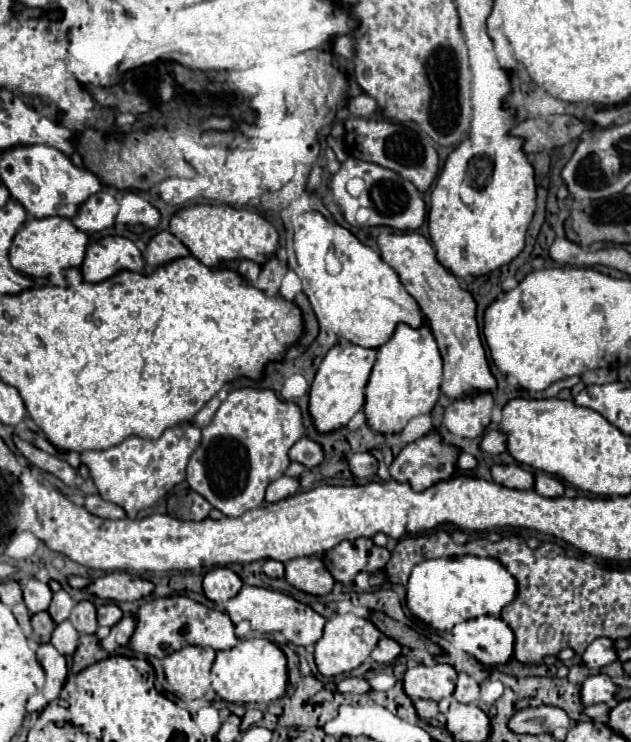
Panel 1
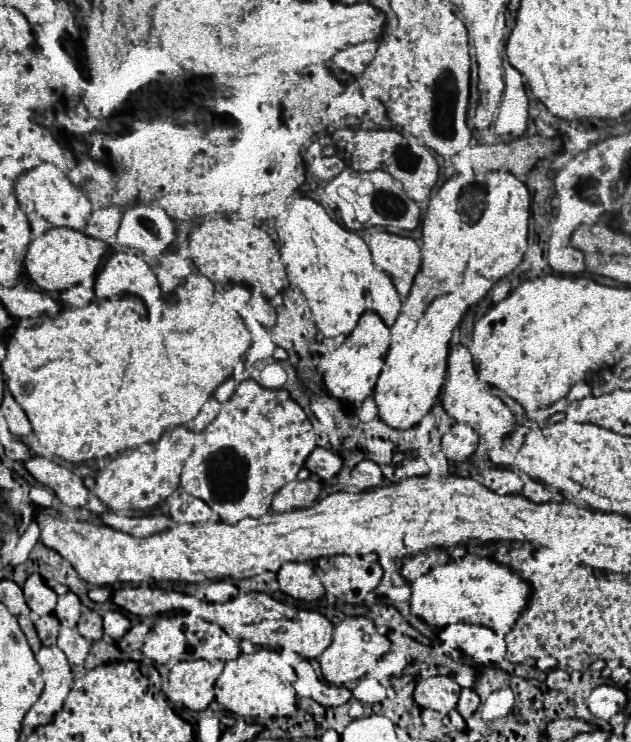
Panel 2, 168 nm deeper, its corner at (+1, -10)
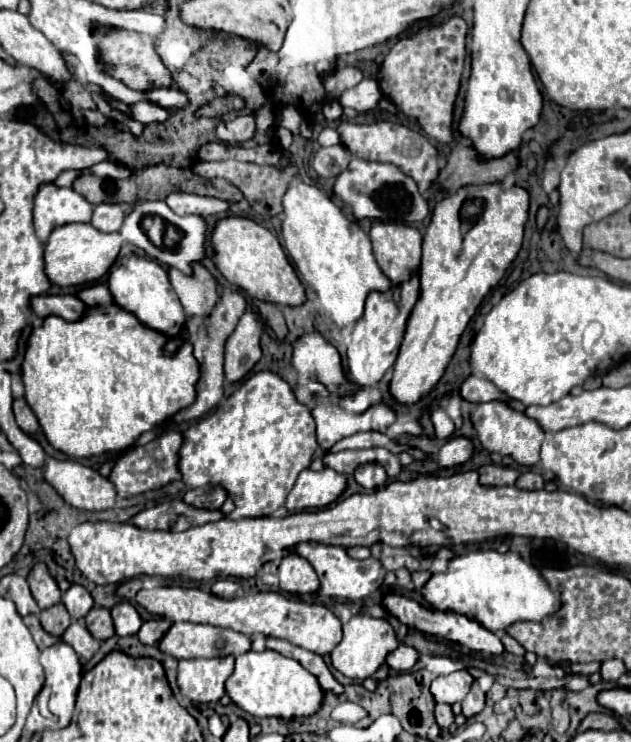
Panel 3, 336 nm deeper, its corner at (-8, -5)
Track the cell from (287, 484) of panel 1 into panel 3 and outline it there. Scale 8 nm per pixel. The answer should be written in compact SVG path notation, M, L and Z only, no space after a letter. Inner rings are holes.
M328 467L322 471L304 469L298 475L296 485L292 487L286 499L286 507L292 513L304 511L304 509L322 509L330 505L332 501L336 501L344 493L344 489L346 489L344 475Z

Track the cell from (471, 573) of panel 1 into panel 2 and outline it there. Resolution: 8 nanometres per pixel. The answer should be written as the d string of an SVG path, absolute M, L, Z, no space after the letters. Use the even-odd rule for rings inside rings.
M467 556L463 562L439 564L411 582L411 590L411 610L425 622L439 628L451 622L471 622L489 626L495 632L507 632L529 598L529 586L517 572L485 556Z

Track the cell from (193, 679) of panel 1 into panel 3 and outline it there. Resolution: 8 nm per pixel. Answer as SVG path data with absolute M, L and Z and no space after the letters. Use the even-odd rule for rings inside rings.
M234 657L182 659L178 663L178 687L184 697L194 703L220 701L224 681L230 677Z

